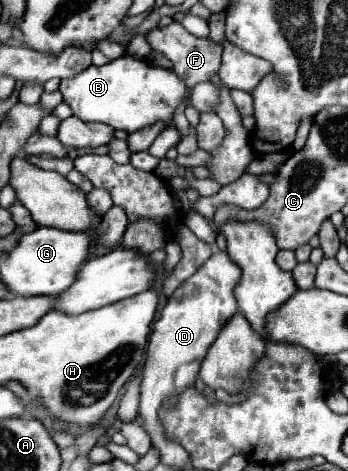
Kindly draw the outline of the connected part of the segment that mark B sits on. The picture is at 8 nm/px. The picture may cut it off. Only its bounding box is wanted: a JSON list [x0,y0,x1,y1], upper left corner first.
[59,55,187,133]

